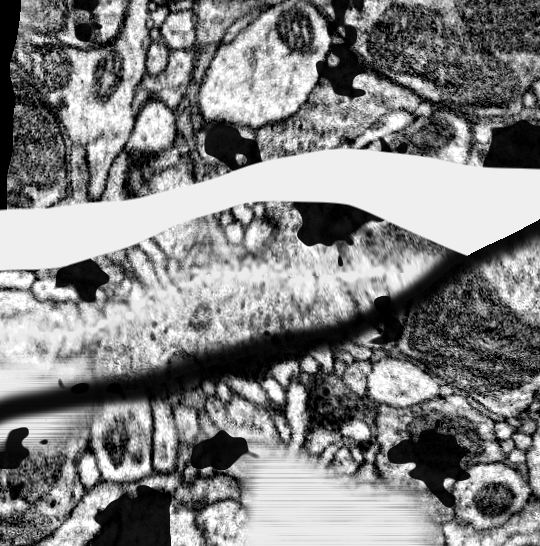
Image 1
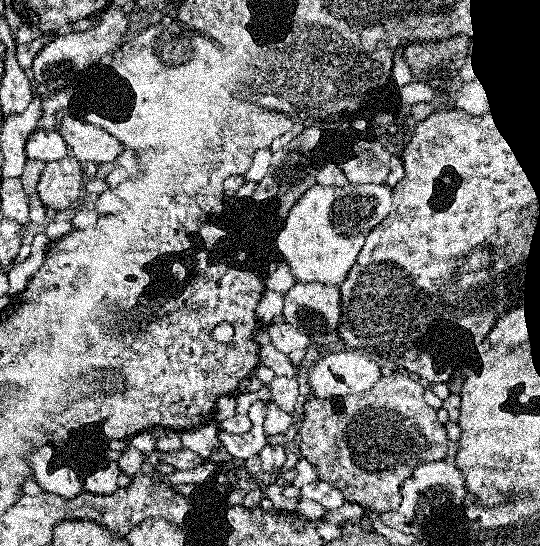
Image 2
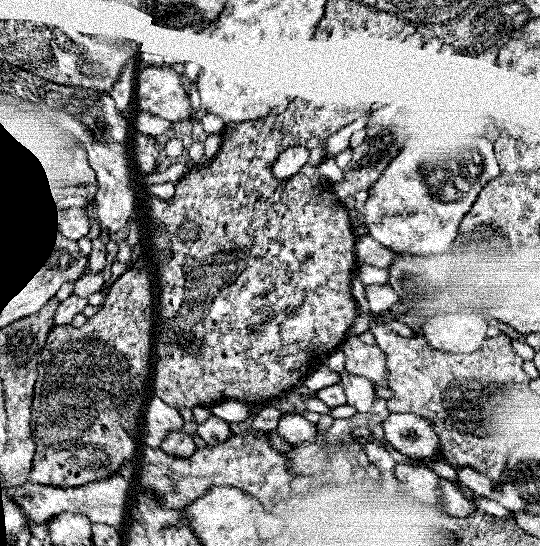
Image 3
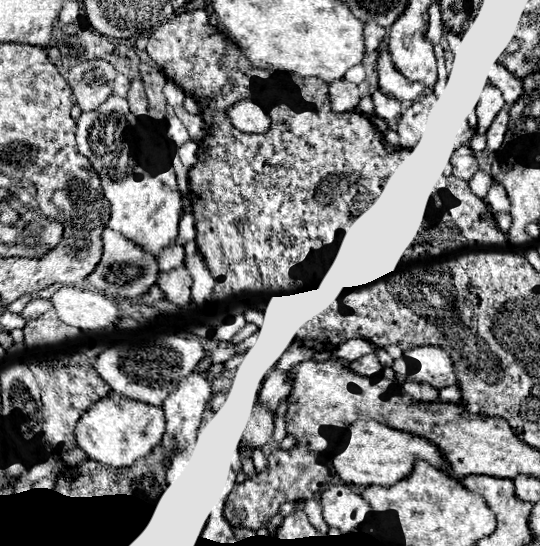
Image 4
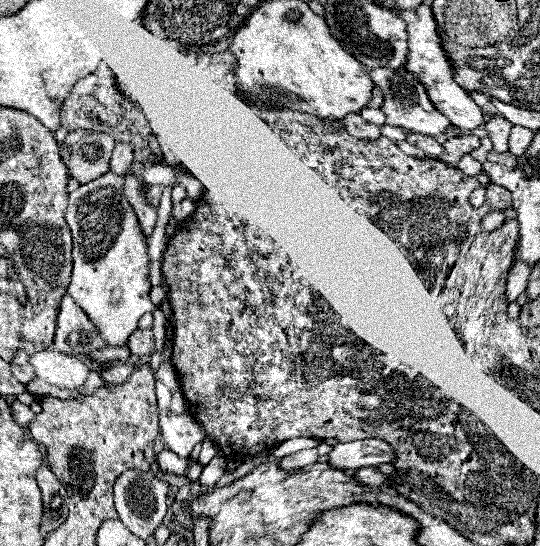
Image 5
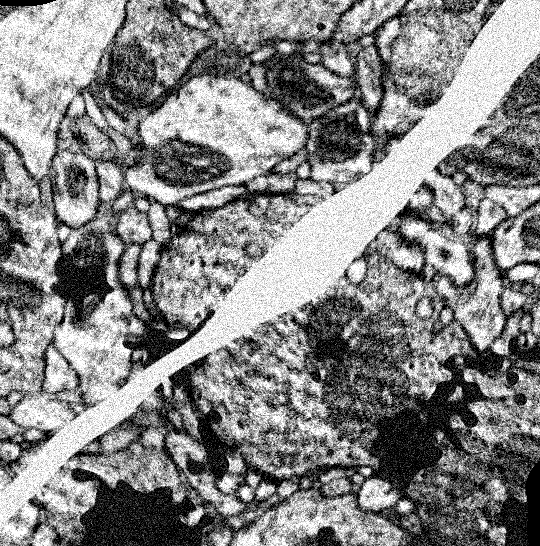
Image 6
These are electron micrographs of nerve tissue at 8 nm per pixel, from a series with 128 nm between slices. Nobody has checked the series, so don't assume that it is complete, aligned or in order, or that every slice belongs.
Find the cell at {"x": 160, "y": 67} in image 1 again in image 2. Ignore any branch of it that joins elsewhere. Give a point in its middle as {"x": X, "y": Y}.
{"x": 15, "y": 95}

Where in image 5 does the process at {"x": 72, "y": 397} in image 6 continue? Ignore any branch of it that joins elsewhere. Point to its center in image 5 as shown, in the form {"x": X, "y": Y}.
{"x": 109, "y": 355}

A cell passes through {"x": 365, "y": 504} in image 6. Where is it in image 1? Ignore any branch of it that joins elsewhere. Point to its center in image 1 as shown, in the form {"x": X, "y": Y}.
{"x": 122, "y": 434}

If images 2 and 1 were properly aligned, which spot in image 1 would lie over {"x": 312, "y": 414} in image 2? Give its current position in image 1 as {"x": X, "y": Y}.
{"x": 379, "y": 412}

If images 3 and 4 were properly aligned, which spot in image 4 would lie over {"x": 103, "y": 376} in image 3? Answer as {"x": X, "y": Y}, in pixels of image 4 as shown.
{"x": 516, "y": 333}

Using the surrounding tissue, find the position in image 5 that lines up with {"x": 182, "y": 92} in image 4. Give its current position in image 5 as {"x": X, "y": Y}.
{"x": 174, "y": 174}

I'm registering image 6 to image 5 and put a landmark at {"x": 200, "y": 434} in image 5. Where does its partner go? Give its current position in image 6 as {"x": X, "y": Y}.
{"x": 245, "y": 473}

